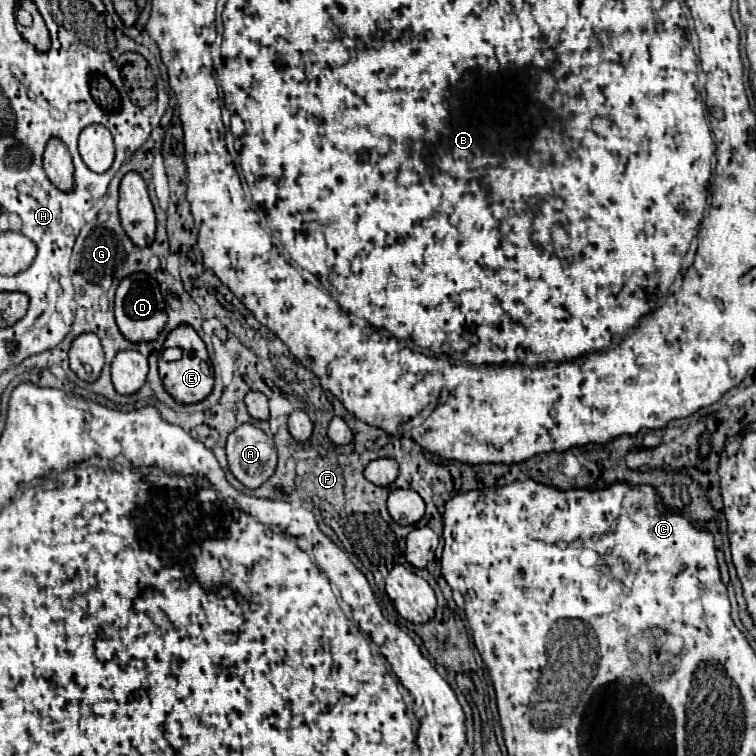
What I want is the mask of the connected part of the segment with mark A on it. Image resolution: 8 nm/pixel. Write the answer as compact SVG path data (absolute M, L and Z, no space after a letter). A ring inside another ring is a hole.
M239 425L227 437L227 459L231 473L247 487L257 489L265 483L277 465L273 439L257 425Z

